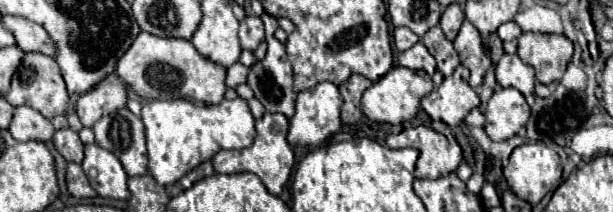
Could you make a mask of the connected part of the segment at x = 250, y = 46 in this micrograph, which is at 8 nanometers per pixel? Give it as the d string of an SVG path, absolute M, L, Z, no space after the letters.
M246 17L240 23L240 43L242 49L254 51L264 41L264 23L260 17Z

